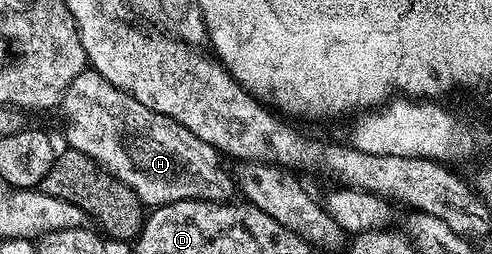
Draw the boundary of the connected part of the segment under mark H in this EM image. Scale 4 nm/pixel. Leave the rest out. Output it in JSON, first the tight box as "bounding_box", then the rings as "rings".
{"bounding_box":[59,67,234,207],"rings":[[[91,67],[75,78],[62,97],[59,109],[65,112],[69,123],[65,131],[68,148],[83,151],[83,155],[95,159],[108,173],[115,175],[115,179],[127,183],[127,187],[131,187],[146,206],[156,207],[172,201],[225,201],[228,193],[234,192],[234,178],[225,174],[221,167],[223,159],[217,150],[203,143],[203,139],[191,135],[191,131],[175,123],[175,119],[159,115],[151,111],[151,107],[143,107],[139,99],[119,91],[119,87],[107,83],[107,79]]]}

